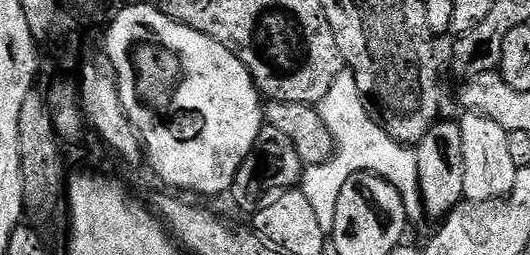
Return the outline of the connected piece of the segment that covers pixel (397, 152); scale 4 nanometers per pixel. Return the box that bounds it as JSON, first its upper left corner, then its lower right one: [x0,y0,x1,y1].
[300,71,424,235]

